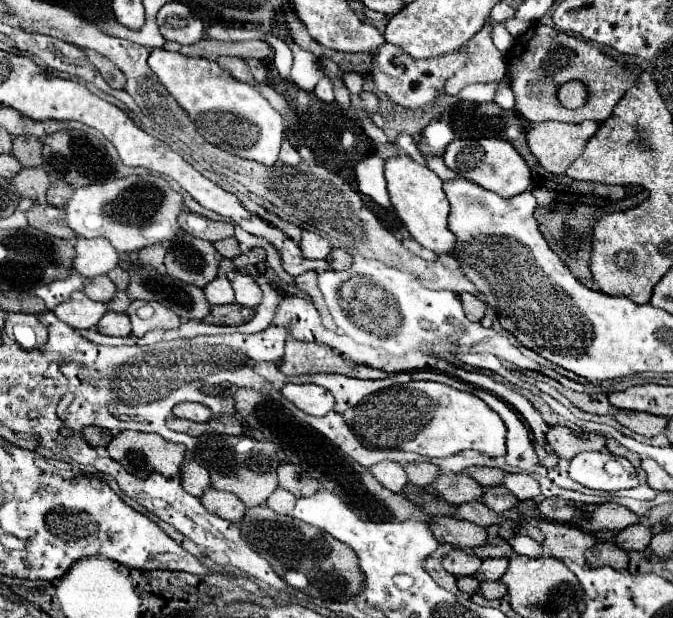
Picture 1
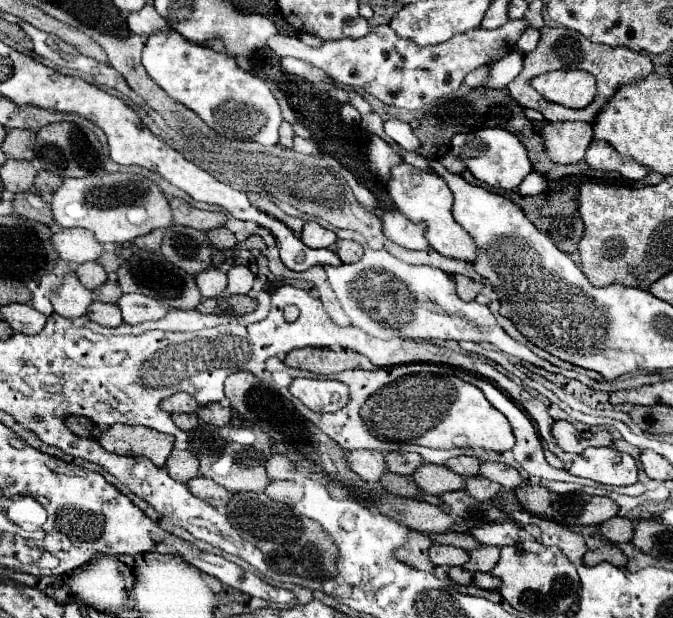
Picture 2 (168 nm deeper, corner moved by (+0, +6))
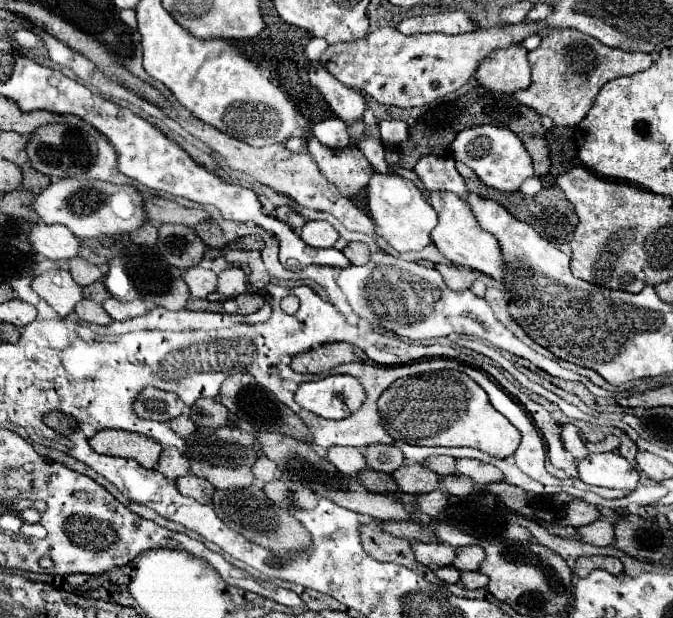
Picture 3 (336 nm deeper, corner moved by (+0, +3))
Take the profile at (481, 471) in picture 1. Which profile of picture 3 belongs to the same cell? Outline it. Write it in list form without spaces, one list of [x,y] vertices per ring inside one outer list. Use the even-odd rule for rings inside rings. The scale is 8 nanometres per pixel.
[[[436,455],[436,457],[428,457],[424,461],[424,467],[428,467],[430,471],[434,471],[436,475],[444,477],[444,475],[452,475],[452,467],[454,467],[454,457],[448,457],[448,455]]]

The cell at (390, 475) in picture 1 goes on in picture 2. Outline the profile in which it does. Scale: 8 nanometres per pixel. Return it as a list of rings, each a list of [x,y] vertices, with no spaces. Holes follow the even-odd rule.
[[[356,450],[348,452],[348,462],[350,468],[368,482],[380,482],[380,478],[388,472],[388,464],[384,454],[374,452],[374,450]]]

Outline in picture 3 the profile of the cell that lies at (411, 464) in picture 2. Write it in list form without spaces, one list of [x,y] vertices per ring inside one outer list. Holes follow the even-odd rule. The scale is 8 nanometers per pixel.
[[[368,445],[362,449],[366,463],[374,471],[392,473],[404,465],[404,455],[396,445]]]

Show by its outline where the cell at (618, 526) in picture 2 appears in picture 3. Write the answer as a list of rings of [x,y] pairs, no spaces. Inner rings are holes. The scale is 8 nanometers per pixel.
[[[596,521],[590,525],[582,525],[576,529],[578,537],[582,543],[590,543],[590,545],[612,545],[612,525],[606,521]]]

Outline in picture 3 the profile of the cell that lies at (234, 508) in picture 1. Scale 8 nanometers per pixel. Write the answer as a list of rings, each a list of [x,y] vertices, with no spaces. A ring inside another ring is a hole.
[[[184,475],[184,477],[176,479],[176,487],[182,495],[192,497],[198,503],[212,503],[210,495],[212,495],[214,487],[206,479],[200,479],[196,475]]]

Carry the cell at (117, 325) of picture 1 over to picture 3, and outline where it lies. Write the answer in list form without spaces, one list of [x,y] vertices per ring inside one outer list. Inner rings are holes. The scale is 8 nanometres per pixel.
[[[82,299],[82,301],[78,301],[76,307],[74,307],[74,313],[76,313],[82,321],[86,321],[86,323],[108,325],[108,323],[112,321],[110,315],[102,311],[102,305],[98,305],[98,303],[90,301],[90,299]]]

